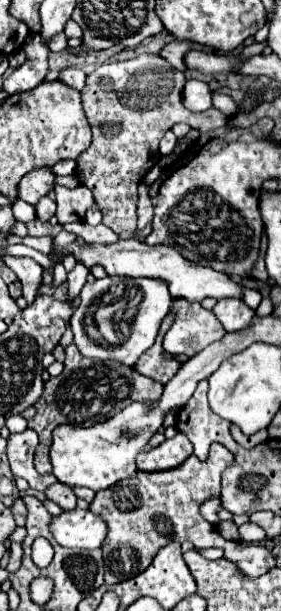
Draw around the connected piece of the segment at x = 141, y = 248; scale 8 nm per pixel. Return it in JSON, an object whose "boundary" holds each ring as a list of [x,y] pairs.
{"boundary":[[[118,240],[116,244],[88,244],[88,246],[78,246],[76,242],[72,242],[70,246],[66,246],[66,250],[62,254],[72,252],[76,256],[76,260],[82,260],[88,268],[92,268],[94,264],[100,264],[106,268],[106,272],[110,276],[120,274],[120,276],[132,276],[132,278],[156,278],[156,280],[164,280],[168,282],[168,290],[174,298],[188,298],[190,302],[202,302],[206,296],[212,296],[216,300],[220,298],[228,298],[228,296],[242,296],[240,292],[240,284],[224,274],[224,272],[216,272],[212,268],[194,264],[190,260],[186,260],[178,250],[174,250],[172,246],[148,246],[144,242],[138,240]]]}

